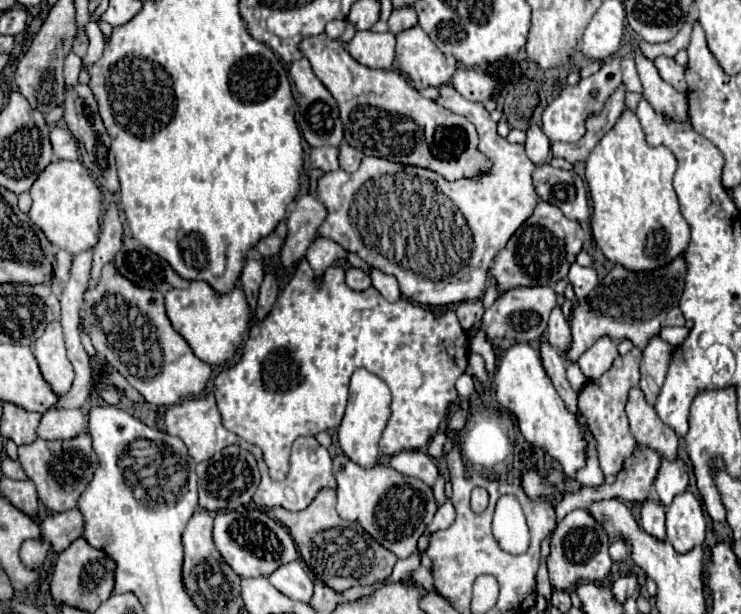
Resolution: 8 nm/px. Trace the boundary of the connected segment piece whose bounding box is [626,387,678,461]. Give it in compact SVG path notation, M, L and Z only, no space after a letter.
M638 387L630 389L626 415L630 421L630 431L638 445L646 445L660 453L664 459L674 461L678 451L678 437L668 429L658 417L652 405L644 401L644 393Z

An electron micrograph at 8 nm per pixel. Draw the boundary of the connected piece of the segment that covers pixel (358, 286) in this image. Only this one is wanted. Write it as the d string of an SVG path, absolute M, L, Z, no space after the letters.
M348 267L348 269L346 269L346 283L348 283L348 287L354 289L354 291L366 291L368 287L372 287L370 275L366 275L364 271L354 269L354 267Z

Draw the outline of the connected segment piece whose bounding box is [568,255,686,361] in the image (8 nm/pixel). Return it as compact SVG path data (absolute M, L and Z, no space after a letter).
M678 255L668 265L654 271L628 271L622 265L616 265L594 289L594 293L582 303L576 301L572 309L570 329L572 329L572 349L568 351L570 361L578 361L578 357L592 347L602 335L610 339L630 339L638 349L644 349L646 343L660 333L662 321L668 311L678 305L678 299L684 291L686 277L686 259Z

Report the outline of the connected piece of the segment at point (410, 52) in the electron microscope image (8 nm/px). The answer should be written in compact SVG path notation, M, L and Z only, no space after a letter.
M418 25L396 35L396 59L400 73L404 73L418 91L448 85L458 69L458 61L444 55Z

